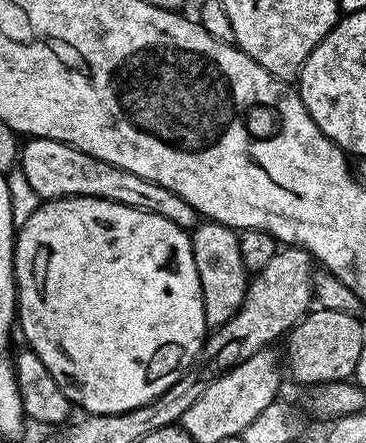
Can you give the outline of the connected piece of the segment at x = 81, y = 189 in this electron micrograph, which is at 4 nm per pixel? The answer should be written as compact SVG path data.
M28 138L21 147L21 170L25 177L29 177L29 185L33 185L43 201L84 195L108 199L114 203L129 205L133 209L152 211L184 229L194 228L197 223L197 213L193 205L189 205L185 197L177 197L173 189L165 189L165 185L157 185L157 181L137 177L137 173L129 173L129 169L121 169L109 161L101 161L68 143Z

